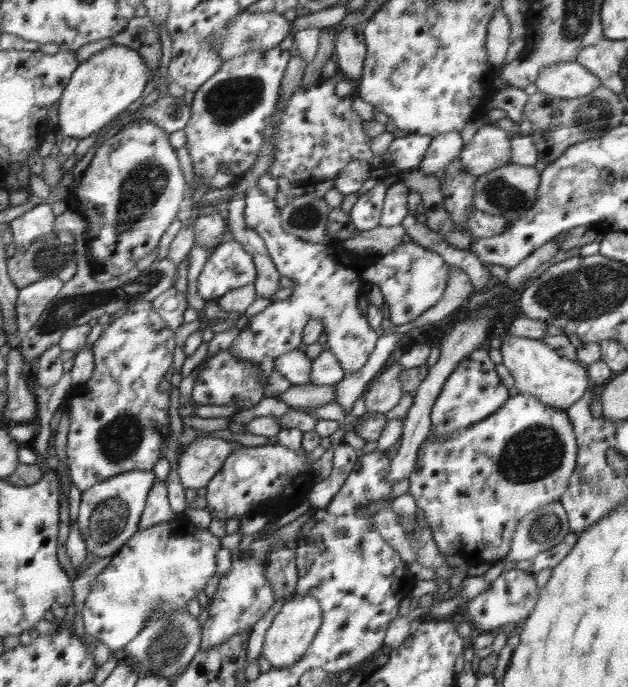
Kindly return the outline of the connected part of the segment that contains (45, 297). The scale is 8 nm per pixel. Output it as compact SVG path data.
M50 275L19 289L15 313L21 335L35 327L47 306L62 292L63 285L57 275Z

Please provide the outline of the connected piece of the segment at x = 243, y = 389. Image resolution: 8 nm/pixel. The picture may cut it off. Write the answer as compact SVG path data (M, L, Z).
M222 350L212 358L201 364L200 372L194 382L194 391L191 398L194 402L204 406L238 406L240 410L250 410L260 400L265 398L266 387L260 382L258 374L252 370L250 361L240 362L232 350Z

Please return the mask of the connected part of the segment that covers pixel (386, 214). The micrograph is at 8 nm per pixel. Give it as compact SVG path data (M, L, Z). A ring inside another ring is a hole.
M394 179L388 185L379 220L380 225L396 226L397 224L401 224L409 211L407 207L409 192L409 188L399 179Z

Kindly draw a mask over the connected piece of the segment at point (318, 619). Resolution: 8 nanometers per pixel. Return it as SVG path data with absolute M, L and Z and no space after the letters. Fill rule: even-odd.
M292 595L280 612L273 618L269 629L265 632L261 656L270 662L272 668L288 668L294 666L299 658L308 650L314 636L322 624L322 609L316 598L310 595Z

